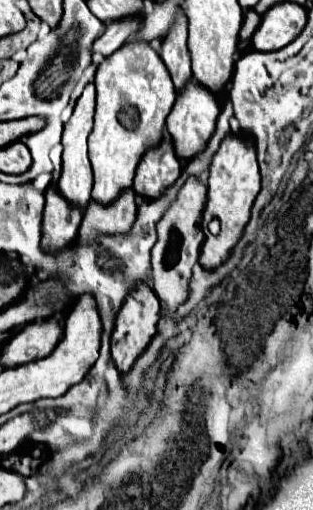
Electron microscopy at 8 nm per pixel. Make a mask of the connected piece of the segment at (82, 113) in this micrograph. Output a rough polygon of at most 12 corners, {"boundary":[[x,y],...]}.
{"boundary":[[86,85],[62,133],[60,195],[84,211],[92,167],[88,135],[96,105]]}

